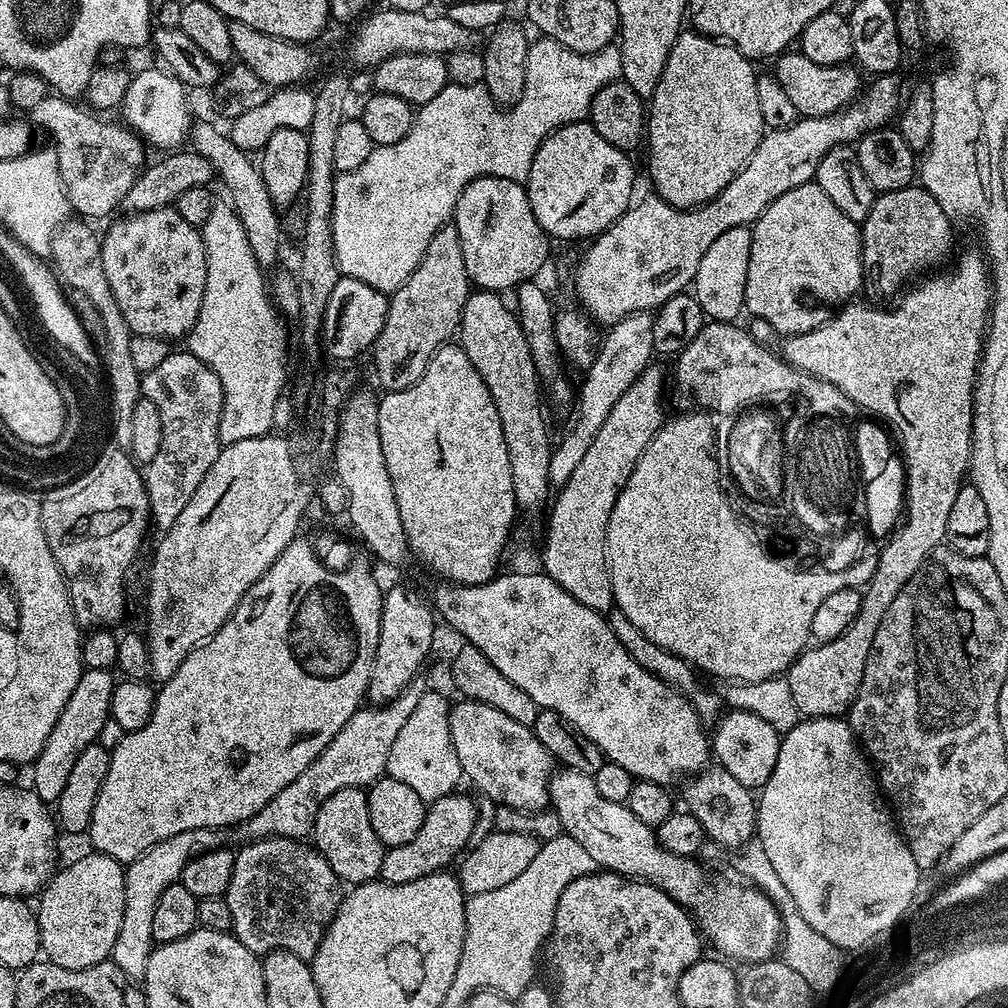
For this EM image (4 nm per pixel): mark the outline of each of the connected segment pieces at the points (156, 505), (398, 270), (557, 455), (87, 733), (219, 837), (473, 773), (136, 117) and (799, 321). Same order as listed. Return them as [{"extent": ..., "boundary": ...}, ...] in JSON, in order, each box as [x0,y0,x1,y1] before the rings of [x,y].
[{"extent":[141,350,224,530],"boundary":[[[187,350],[169,351],[168,356],[154,370],[143,373],[141,379],[143,399],[154,402],[158,414],[162,418],[162,446],[158,446],[158,454],[143,469],[144,485],[148,491],[148,509],[150,520],[160,530],[166,530],[178,522],[178,514],[194,498],[194,490],[198,490],[202,478],[206,478],[206,470],[214,466],[214,458],[218,458],[222,447],[220,442],[220,419],[222,418],[222,406],[224,405],[224,391],[222,382],[218,382],[218,374],[206,366]]]},{"extent":[332,39,623,294],"boundary":[[[545,39],[543,43],[544,52],[529,51],[528,69],[526,70],[526,78],[524,79],[524,94],[514,105],[515,111],[532,112],[532,116],[526,117],[525,120],[519,120],[516,116],[503,116],[500,112],[492,112],[494,101],[491,94],[488,93],[487,88],[483,86],[467,88],[466,86],[458,86],[450,82],[439,94],[434,98],[430,98],[430,102],[419,105],[412,122],[412,129],[409,130],[406,138],[402,138],[393,144],[381,144],[373,147],[370,158],[366,158],[366,162],[362,162],[362,166],[358,166],[358,170],[341,172],[337,175],[336,185],[334,186],[334,206],[332,207],[332,233],[334,234],[336,263],[343,275],[358,278],[385,294],[391,294],[397,288],[401,288],[406,282],[406,278],[410,278],[410,274],[418,266],[422,254],[426,254],[426,246],[430,246],[430,242],[437,230],[444,227],[445,224],[449,223],[455,217],[458,198],[462,194],[464,187],[471,180],[477,180],[479,176],[501,176],[507,180],[527,181],[530,174],[530,166],[534,162],[534,154],[538,150],[540,143],[551,132],[555,132],[556,129],[562,127],[563,124],[574,124],[583,121],[588,115],[594,94],[598,94],[598,90],[602,86],[611,84],[612,81],[623,77],[622,54],[619,47],[609,46],[603,48],[600,52],[575,52],[566,46],[562,46],[562,42],[558,42],[557,40]]]},{"extent":[550,312,653,486],"boundary":[[[636,312],[625,320],[618,321],[607,329],[608,337],[599,341],[595,349],[592,365],[583,373],[584,381],[580,384],[580,401],[576,404],[576,421],[564,432],[560,441],[555,441],[550,458],[550,482],[554,486],[564,484],[574,474],[574,466],[586,458],[594,434],[602,430],[602,422],[610,415],[610,410],[626,390],[637,380],[640,373],[653,363],[652,347],[653,317],[647,312]]]},{"extent":[31,668,117,805],"boundary":[[[85,668],[78,678],[78,686],[74,686],[74,694],[70,694],[70,702],[54,722],[54,730],[50,730],[50,738],[46,738],[46,746],[42,746],[42,754],[31,765],[31,791],[45,804],[55,805],[56,800],[66,790],[66,781],[70,779],[70,770],[74,770],[74,762],[78,762],[78,754],[86,750],[86,746],[97,743],[100,731],[110,720],[110,702],[112,691],[117,681],[112,680],[113,673],[109,670],[90,670]]]},{"extent":[111,828,229,982],"boundary":[[[203,828],[202,830],[182,830],[182,834],[174,834],[174,838],[166,838],[154,846],[150,846],[139,858],[133,860],[124,869],[124,913],[122,926],[118,930],[118,938],[112,947],[111,963],[118,966],[133,982],[143,981],[146,966],[150,962],[150,953],[154,947],[154,910],[158,906],[158,898],[162,898],[162,890],[166,886],[177,883],[184,867],[195,856],[201,856],[215,848],[225,847],[229,843],[229,833],[222,828]]]},{"extent":[449,698,554,812],"boundary":[[[467,698],[453,703],[449,710],[450,738],[453,739],[454,751],[461,764],[463,775],[476,783],[480,792],[485,792],[496,804],[505,804],[508,808],[521,808],[524,812],[540,812],[550,804],[548,784],[554,775],[552,755],[545,750],[542,742],[538,742],[535,732],[526,724],[514,722],[502,710],[494,710],[494,706],[484,704],[480,700]]]},{"extent":[122,66,194,150],"boundary":[[[160,66],[155,67],[144,68],[133,75],[122,105],[124,116],[129,121],[124,120],[149,145],[152,143],[156,148],[164,148],[160,150],[176,150],[189,139],[189,128],[194,120],[194,116],[188,113],[189,93],[184,83],[171,72]]]},{"extent":[744,182,864,337],"boundary":[[[815,182],[811,184],[803,184],[802,186],[794,186],[794,190],[786,190],[786,194],[782,194],[782,198],[775,200],[757,218],[755,224],[751,225],[752,229],[752,245],[750,246],[750,266],[746,270],[746,294],[744,295],[744,307],[749,317],[757,320],[764,320],[772,327],[773,333],[779,334],[781,337],[797,336],[799,332],[808,332],[811,328],[815,328],[821,323],[822,316],[819,316],[812,308],[807,308],[800,299],[809,292],[816,300],[825,300],[828,304],[839,305],[841,302],[848,302],[853,299],[852,296],[856,291],[861,291],[864,282],[864,255],[862,254],[862,228],[857,221],[852,220],[846,214],[842,214],[842,210],[838,210],[838,206],[834,206],[834,202],[830,202],[830,198],[826,198],[826,190],[822,190]]]}]

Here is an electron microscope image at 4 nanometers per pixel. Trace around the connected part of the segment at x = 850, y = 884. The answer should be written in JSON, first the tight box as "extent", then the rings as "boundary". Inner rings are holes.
{"extent":[756,716,922,950],"boundary":[[[834,716],[804,718],[788,732],[783,733],[778,750],[777,765],[774,766],[774,772],[770,774],[769,780],[758,792],[756,836],[762,850],[766,850],[766,858],[770,858],[770,866],[774,866],[778,878],[782,878],[782,884],[786,886],[786,890],[790,890],[790,898],[795,902],[802,918],[806,918],[806,922],[810,922],[810,926],[814,930],[818,930],[818,934],[822,934],[822,938],[830,938],[830,942],[834,942],[842,950],[860,948],[863,944],[870,943],[875,936],[882,935],[883,932],[891,933],[896,928],[892,920],[898,922],[900,912],[904,912],[904,904],[908,904],[908,896],[912,896],[912,888],[916,888],[922,878],[922,870],[914,862],[914,854],[908,849],[908,842],[904,839],[889,805],[878,787],[873,765],[862,751],[851,724],[844,718]]]}

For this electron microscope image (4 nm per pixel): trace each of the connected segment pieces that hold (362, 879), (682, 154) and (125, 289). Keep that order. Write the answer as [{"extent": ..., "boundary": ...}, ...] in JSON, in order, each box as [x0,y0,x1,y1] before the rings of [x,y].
[{"extent":[311,788,386,885],"boundary":[[[347,788],[338,790],[338,794],[330,794],[330,798],[322,802],[322,810],[318,810],[311,839],[315,848],[326,858],[326,862],[330,862],[330,870],[334,870],[334,874],[338,874],[345,885],[368,884],[379,877],[386,845],[378,838],[378,834],[374,834],[365,789]]]},{"extent":[646,30,766,210],"boundary":[[[684,30],[677,36],[666,58],[662,78],[650,94],[650,107],[646,112],[648,172],[656,187],[653,188],[655,195],[668,204],[695,210],[708,203],[744,169],[754,154],[766,129],[758,106],[758,72],[752,68],[755,68],[753,61],[743,56],[731,42],[701,36],[695,30]]]},{"extent":[100,207,206,342],"boundary":[[[175,207],[158,208],[149,212],[137,212],[123,217],[117,224],[108,228],[108,233],[103,233],[100,249],[102,250],[102,270],[106,270],[106,282],[110,282],[110,290],[114,290],[114,298],[118,298],[118,306],[126,318],[126,326],[130,326],[133,336],[149,336],[159,340],[175,342],[176,339],[187,337],[198,318],[198,310],[202,306],[202,294],[206,290],[206,254],[204,253],[204,238],[201,229],[190,226],[182,214],[178,214]]]}]

